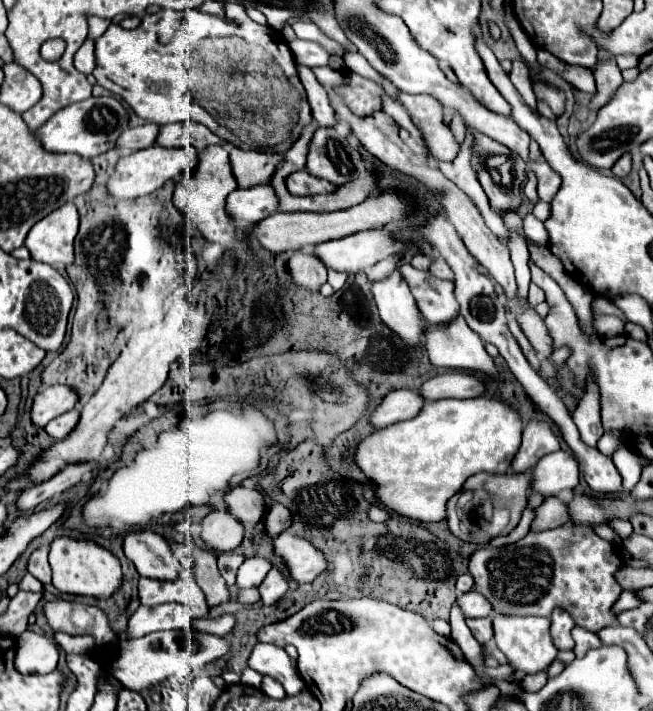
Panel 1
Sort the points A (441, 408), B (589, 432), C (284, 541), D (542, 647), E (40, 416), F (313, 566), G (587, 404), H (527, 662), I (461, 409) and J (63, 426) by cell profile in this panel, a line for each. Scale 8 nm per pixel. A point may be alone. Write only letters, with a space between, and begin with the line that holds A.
A I
B G
C F
D H
E
J

